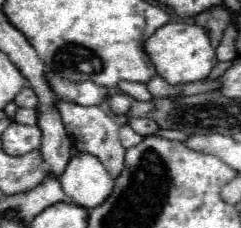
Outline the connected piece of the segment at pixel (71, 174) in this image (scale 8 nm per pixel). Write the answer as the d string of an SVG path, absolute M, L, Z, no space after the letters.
M76 154L60 178L62 190L76 206L92 210L112 192L114 178L92 154Z

